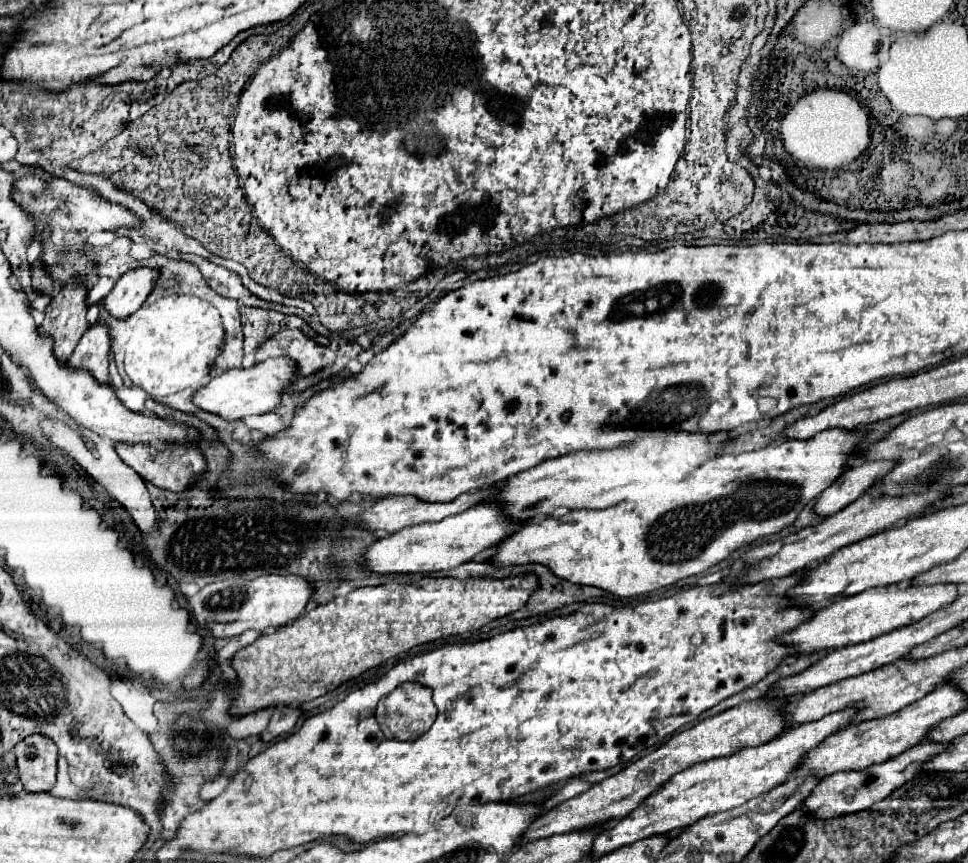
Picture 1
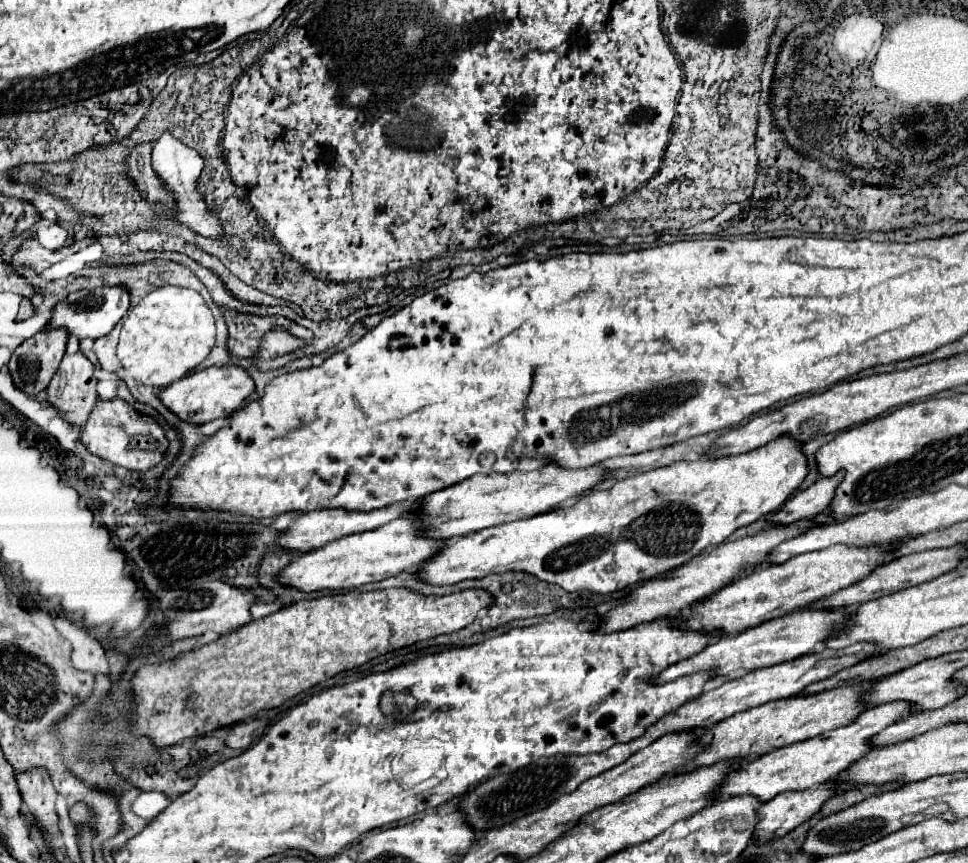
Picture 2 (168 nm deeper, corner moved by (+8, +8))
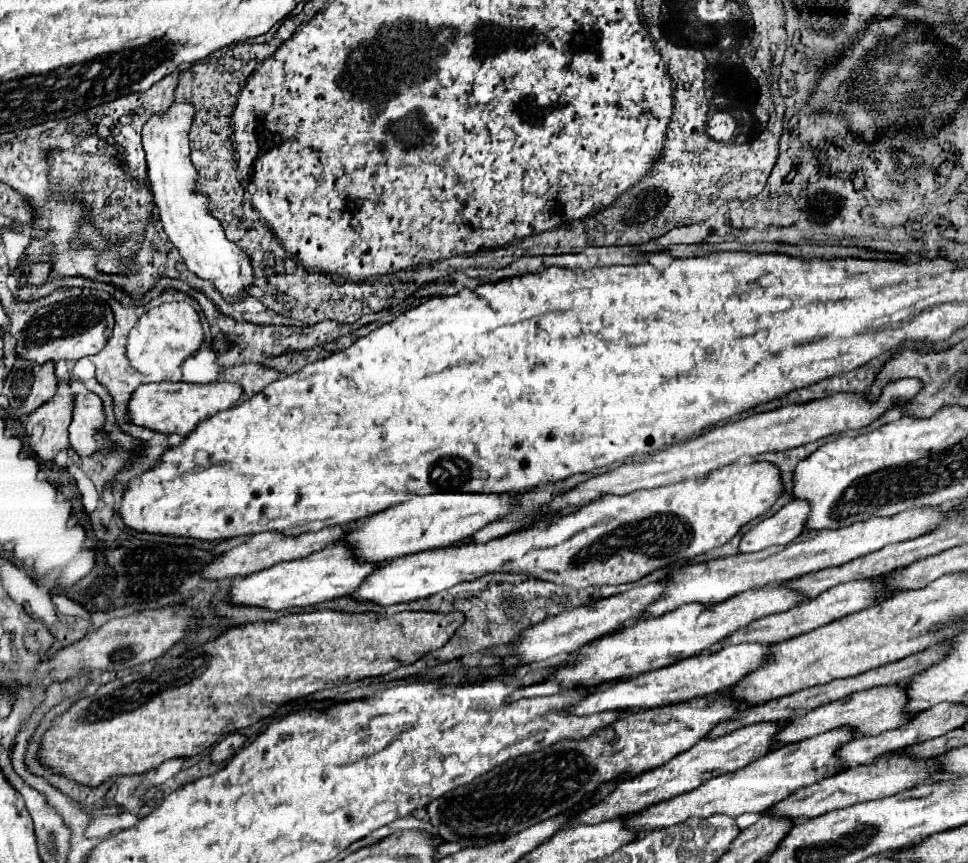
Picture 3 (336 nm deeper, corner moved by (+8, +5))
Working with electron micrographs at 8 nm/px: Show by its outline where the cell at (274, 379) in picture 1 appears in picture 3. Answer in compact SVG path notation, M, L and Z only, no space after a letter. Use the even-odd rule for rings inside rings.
M161 382L139 386L127 404L129 422L163 434L189 434L199 422L215 416L221 410L237 404L241 396L239 384L229 382L209 382L209 384L185 384L185 382Z

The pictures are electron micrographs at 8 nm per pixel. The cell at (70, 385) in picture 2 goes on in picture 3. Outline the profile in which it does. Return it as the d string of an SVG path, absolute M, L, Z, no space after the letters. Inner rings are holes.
M63 382L57 386L57 394L25 420L27 444L45 464L49 464L59 450L69 446L67 426L71 410L73 394L69 384Z

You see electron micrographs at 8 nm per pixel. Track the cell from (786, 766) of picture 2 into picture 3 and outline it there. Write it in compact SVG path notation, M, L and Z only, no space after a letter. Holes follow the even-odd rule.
M831 730L789 746L781 746L773 750L773 754L765 754L763 758L757 758L755 762L747 764L745 768L739 768L729 774L721 774L703 786L679 794L671 800L653 804L637 814L633 814L627 820L627 828L635 832L651 832L651 830L661 830L675 826L679 822L685 822L691 816L707 818L711 814L727 814L731 818L737 818L745 812L757 812L763 814L773 806L773 802L779 802L781 798L787 798L793 794L793 790L799 790L801 786L811 786L813 782L819 782L821 778L829 778L829 774L837 772L837 748L845 742L849 742L853 734L849 730Z

